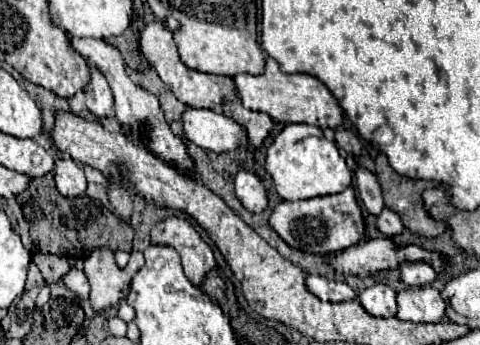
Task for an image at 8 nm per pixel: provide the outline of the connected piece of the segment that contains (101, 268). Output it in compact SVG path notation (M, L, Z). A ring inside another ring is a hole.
M98 247L84 259L84 273L90 281L90 303L94 309L108 309L124 299L130 291L134 273L144 265L144 255L134 251L124 269L116 265L114 251Z

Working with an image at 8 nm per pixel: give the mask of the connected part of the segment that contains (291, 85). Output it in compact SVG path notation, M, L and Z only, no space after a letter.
M266 57L264 71L260 75L250 75L250 73L238 73L232 77L236 85L236 93L246 109L252 111L264 111L268 113L274 121L280 123L310 123L316 127L340 127L342 123L342 109L334 95L328 91L328 87L318 81L312 75L286 75L280 71L280 65L272 59Z

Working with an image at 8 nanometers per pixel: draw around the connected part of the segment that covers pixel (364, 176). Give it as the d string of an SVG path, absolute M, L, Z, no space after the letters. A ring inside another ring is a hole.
M358 167L356 183L358 183L358 195L360 195L362 205L368 209L368 213L378 215L384 207L384 199L382 199L382 189L378 185L376 175L364 167Z

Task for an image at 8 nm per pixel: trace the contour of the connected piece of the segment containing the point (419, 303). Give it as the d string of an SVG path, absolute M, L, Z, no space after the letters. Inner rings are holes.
M424 285L424 287L410 287L396 295L398 299L398 319L412 321L412 323L438 323L444 319L446 303L438 289Z

